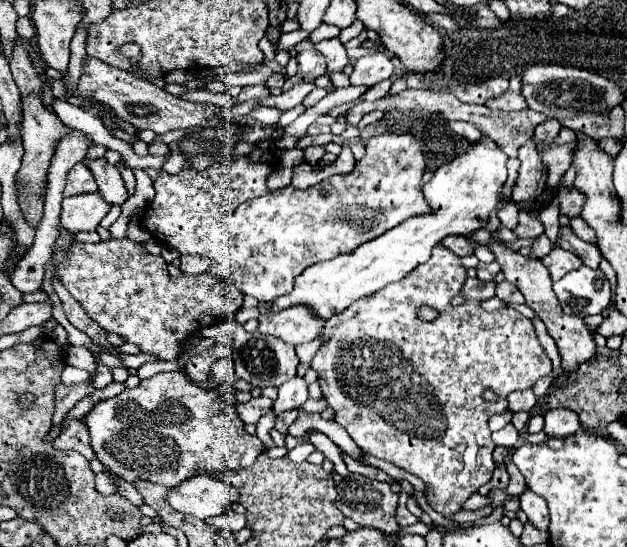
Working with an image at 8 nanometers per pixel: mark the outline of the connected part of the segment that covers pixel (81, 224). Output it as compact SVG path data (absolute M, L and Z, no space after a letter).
M84 193L62 201L62 227L74 233L94 231L110 211L110 205L100 199L100 193Z

